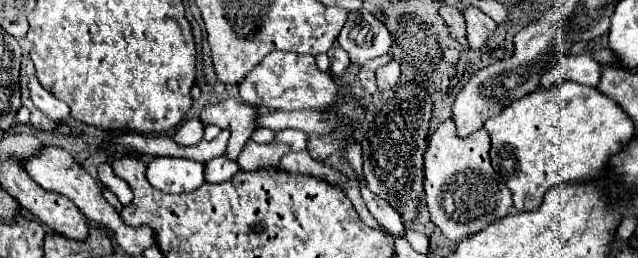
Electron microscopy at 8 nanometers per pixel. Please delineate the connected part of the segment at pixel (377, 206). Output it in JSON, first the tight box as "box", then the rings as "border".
{"box":[360,184,406,236],"border":[[[360,184],[360,190],[362,190],[362,198],[364,198],[370,214],[376,218],[376,222],[378,222],[382,228],[386,228],[392,236],[404,236],[406,232],[404,232],[404,224],[402,224],[402,220],[400,220],[400,214],[396,214],[396,210],[394,210],[388,202],[384,202],[384,200],[378,198],[376,194],[372,194],[372,192],[368,190],[368,186]]]}

